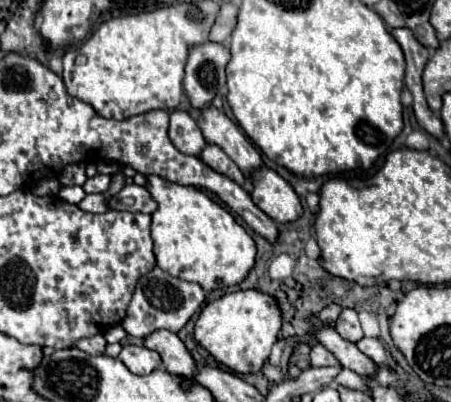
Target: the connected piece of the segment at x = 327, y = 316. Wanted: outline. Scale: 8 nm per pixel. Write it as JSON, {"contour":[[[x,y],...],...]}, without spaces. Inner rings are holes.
{"contour":[[[331,303],[331,305],[327,305],[327,307],[321,311],[319,319],[321,319],[323,323],[327,323],[327,325],[335,325],[335,319],[339,317],[339,311],[341,311],[341,307],[335,305],[335,303]]]}

